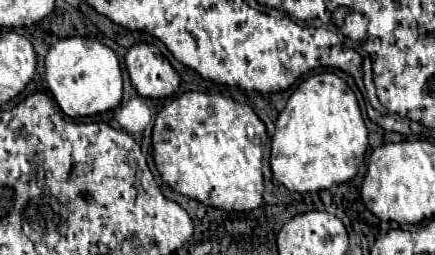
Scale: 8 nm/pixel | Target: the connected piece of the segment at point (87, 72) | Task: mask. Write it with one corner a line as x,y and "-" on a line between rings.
90,38
58,40
46,56
46,82
60,111
70,118
114,110
122,100
122,72
114,50

